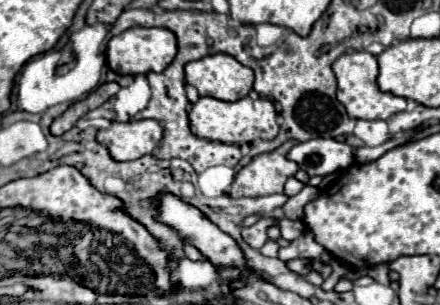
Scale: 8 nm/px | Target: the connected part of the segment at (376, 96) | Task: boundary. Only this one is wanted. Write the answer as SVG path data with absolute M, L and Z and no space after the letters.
M350 50L344 52L334 64L332 70L338 78L338 100L344 104L350 118L364 118L364 120L388 120L392 114L406 110L406 100L402 96L384 94L378 90L376 76L378 76L378 62L372 54L364 50Z

